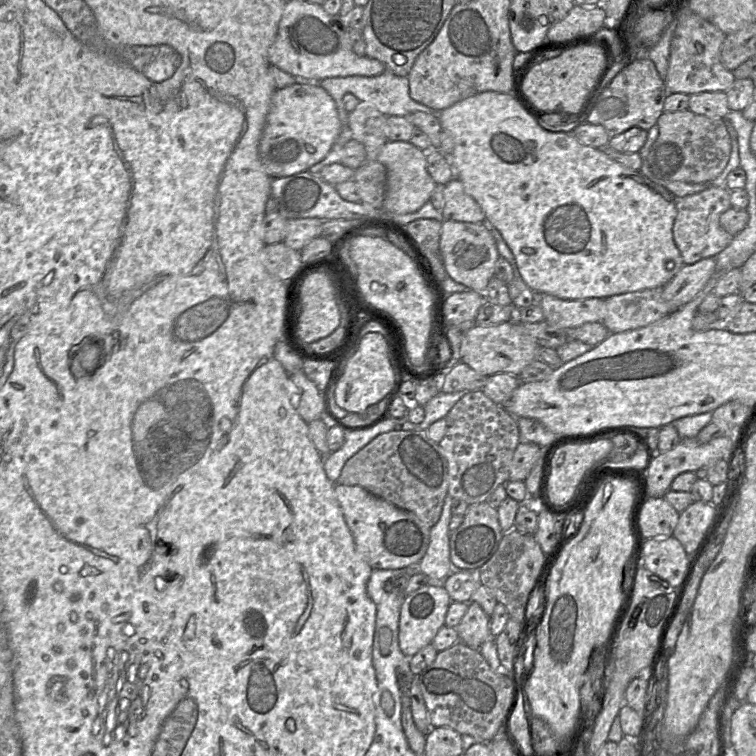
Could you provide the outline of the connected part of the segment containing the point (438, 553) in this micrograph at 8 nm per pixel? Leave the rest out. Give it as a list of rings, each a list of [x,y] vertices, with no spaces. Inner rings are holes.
[[[446,495],[440,518],[430,528],[427,550],[417,564],[417,572],[427,575],[432,580],[445,580],[453,572],[449,545],[452,499],[451,496]]]

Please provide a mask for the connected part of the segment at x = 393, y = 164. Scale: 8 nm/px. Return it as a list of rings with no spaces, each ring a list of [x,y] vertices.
[[[387,141],[380,149],[377,160],[387,170],[384,210],[401,215],[409,214],[416,212],[430,200],[436,183],[427,171],[426,152],[410,142]]]

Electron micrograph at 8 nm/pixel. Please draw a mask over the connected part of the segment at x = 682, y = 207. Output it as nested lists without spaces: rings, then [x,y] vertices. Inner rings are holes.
[[[710,187],[701,192],[677,198],[677,216],[673,224],[673,239],[684,264],[691,265],[723,251],[733,236],[719,223],[723,212],[731,208],[730,190],[727,187]]]

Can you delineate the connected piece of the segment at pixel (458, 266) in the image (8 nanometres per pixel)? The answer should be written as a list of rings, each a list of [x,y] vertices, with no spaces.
[[[444,220],[441,225],[440,254],[447,274],[468,289],[484,293],[495,275],[495,264],[499,258],[496,242],[482,223]]]

